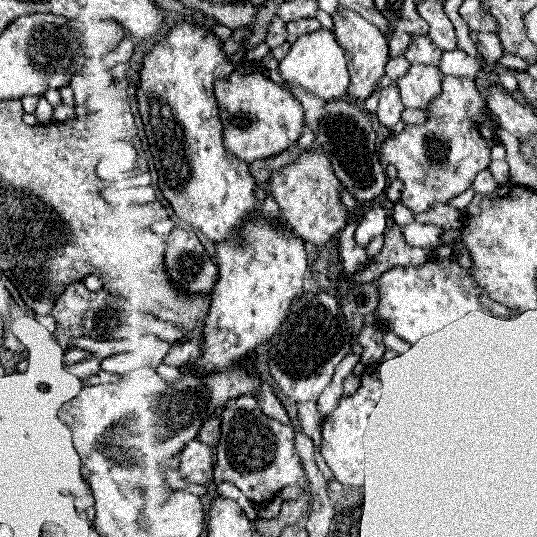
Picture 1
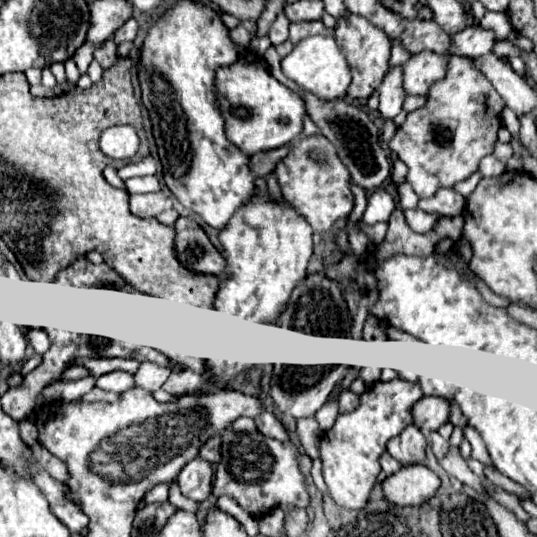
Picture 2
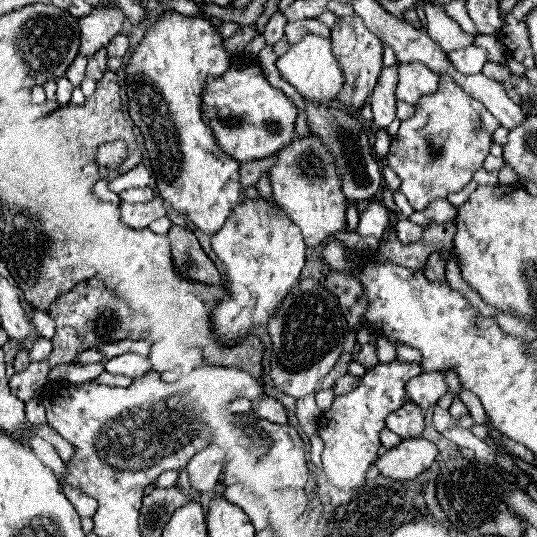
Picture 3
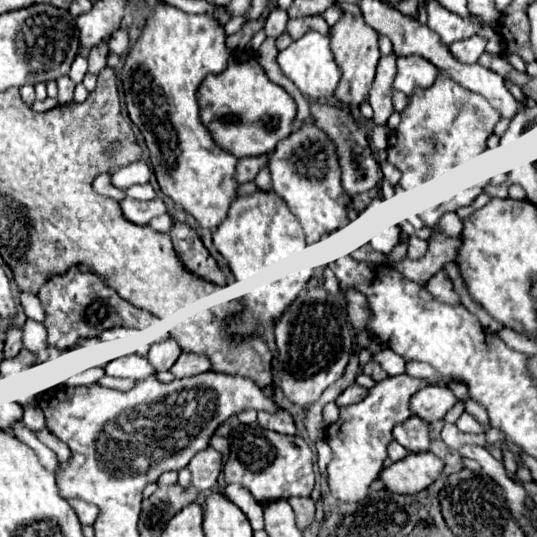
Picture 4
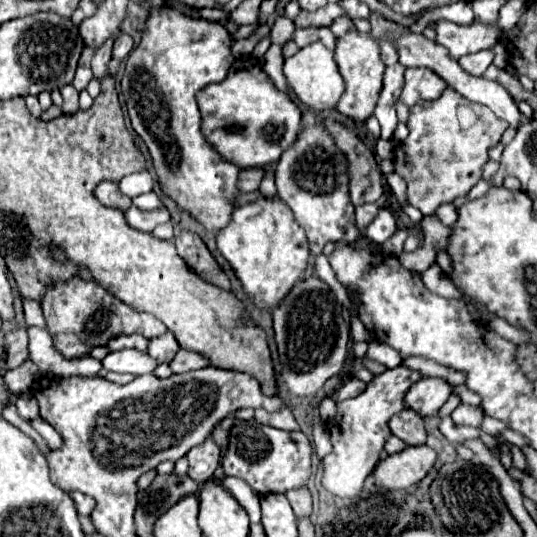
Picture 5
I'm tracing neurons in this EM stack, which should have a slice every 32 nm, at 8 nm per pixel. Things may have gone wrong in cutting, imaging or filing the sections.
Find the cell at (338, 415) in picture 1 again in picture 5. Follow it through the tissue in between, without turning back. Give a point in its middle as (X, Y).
(359, 431)

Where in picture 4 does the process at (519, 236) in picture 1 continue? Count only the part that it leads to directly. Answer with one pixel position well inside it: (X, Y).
(536, 273)

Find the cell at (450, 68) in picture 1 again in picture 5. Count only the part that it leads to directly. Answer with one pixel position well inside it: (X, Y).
(476, 63)

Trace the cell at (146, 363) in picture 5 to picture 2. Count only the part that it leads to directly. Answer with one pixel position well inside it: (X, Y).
(119, 383)

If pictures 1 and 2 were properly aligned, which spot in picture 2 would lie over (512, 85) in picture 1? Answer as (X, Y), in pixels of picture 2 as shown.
(518, 63)

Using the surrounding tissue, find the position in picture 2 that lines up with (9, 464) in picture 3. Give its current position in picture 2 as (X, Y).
(0, 484)

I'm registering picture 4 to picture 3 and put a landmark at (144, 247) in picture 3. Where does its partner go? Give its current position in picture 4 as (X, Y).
(145, 244)

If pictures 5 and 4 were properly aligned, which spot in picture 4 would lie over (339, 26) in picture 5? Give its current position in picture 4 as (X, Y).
(334, 15)

